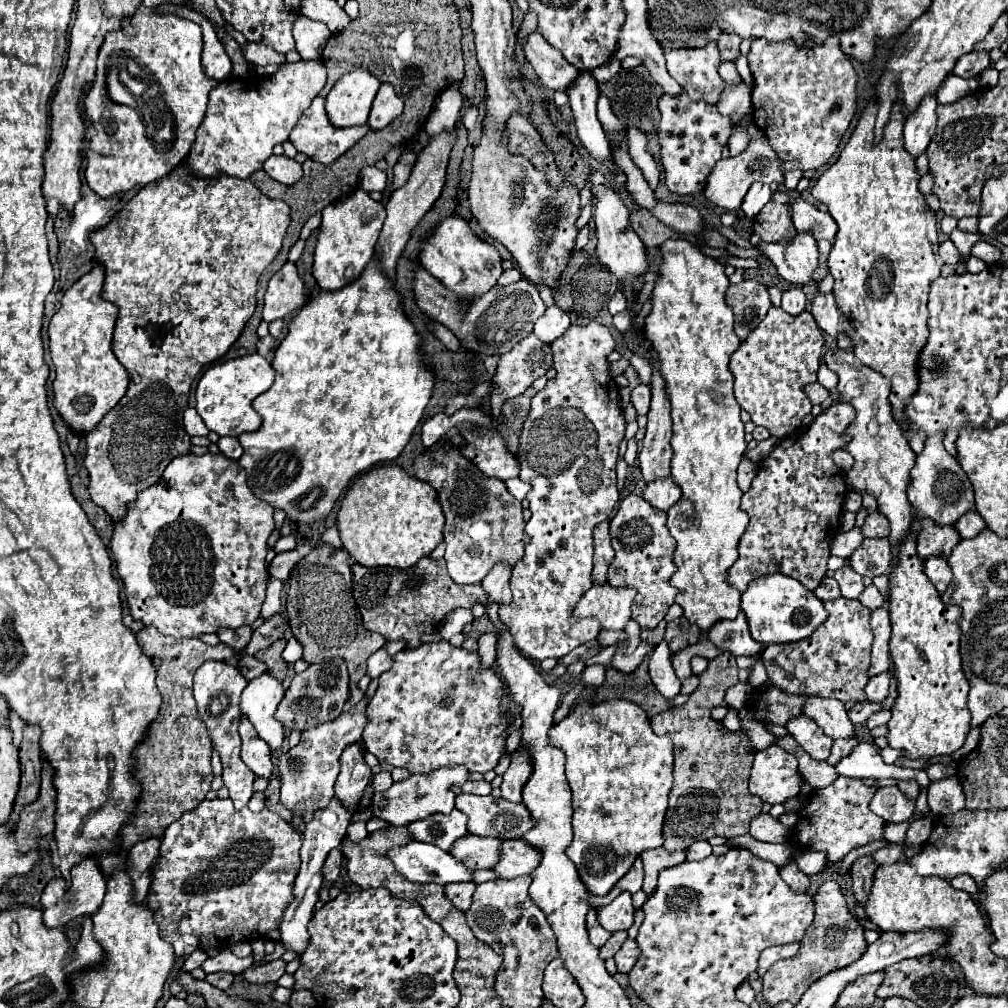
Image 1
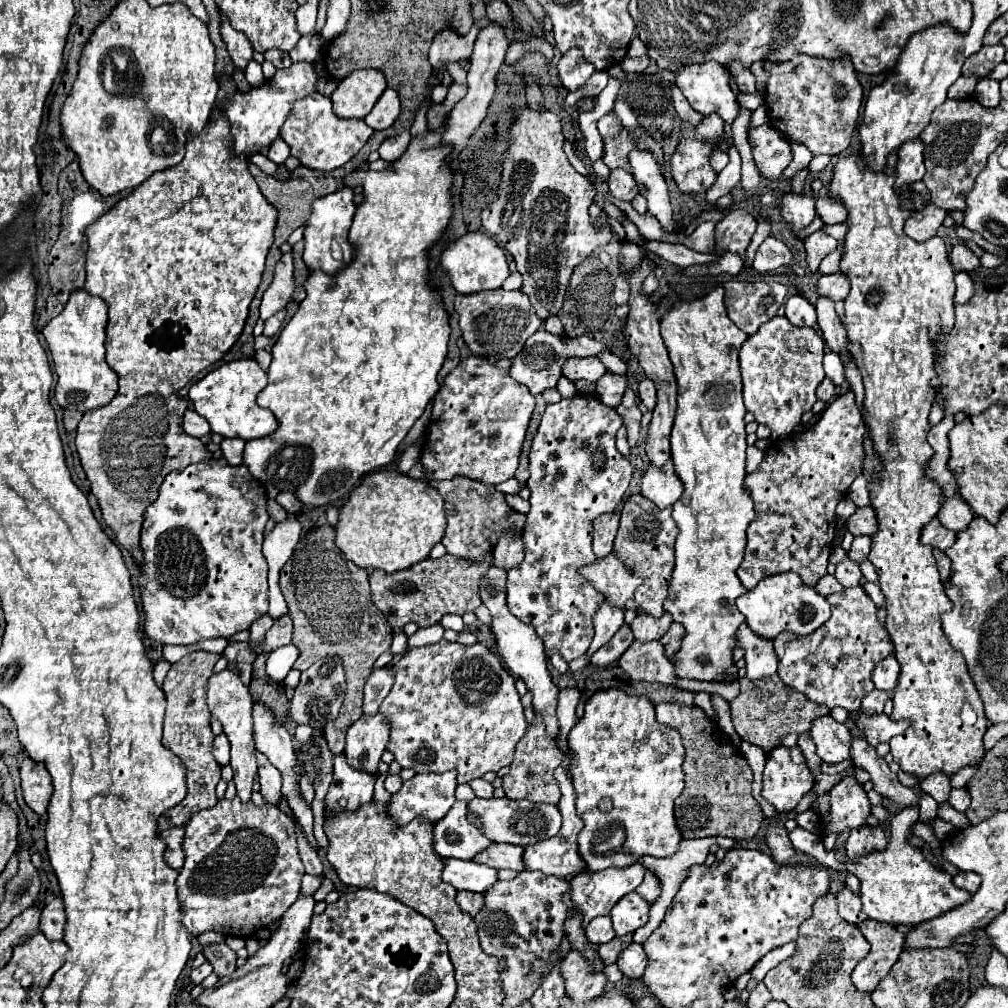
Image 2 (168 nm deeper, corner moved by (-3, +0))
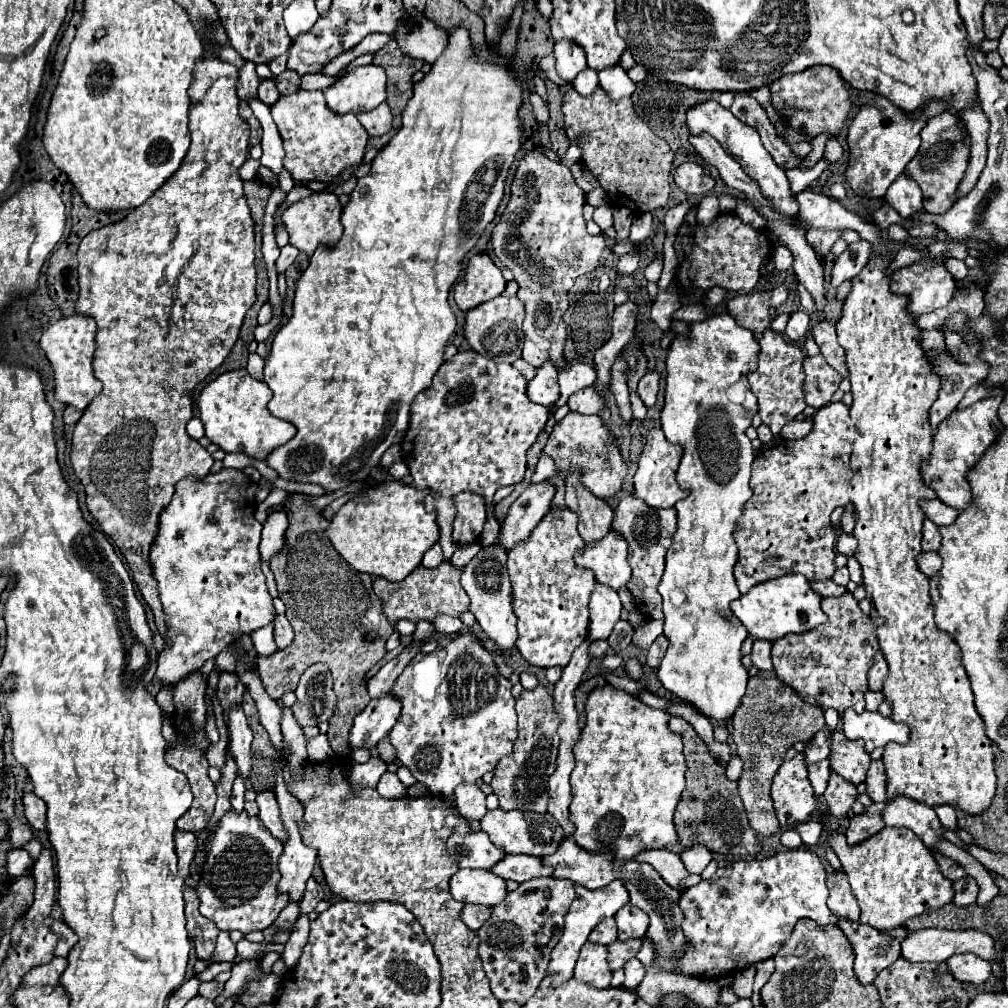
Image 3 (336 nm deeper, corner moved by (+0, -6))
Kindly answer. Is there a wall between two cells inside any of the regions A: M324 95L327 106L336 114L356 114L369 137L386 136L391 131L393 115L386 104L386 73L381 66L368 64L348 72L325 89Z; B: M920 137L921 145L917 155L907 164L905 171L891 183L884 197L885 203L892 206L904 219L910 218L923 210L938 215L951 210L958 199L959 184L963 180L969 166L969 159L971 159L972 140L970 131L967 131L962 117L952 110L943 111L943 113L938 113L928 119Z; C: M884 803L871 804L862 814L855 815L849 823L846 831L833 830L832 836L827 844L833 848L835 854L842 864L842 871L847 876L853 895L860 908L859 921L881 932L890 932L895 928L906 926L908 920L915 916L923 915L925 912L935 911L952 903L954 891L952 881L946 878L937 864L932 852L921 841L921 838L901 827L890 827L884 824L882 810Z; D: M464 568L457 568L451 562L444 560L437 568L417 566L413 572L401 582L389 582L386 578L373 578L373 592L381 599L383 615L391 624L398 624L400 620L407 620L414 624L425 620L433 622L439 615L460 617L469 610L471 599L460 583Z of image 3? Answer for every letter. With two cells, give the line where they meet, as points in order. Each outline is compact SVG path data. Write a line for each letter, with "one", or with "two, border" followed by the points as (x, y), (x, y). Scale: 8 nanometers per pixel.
A: two, border (385, 101), (371, 109), (357, 115)
B: two, border (906, 170), (920, 187), (921, 205), (924, 209)
C: two, border (885, 826), (870, 838), (853, 846), (845, 841), (843, 832)
D: one

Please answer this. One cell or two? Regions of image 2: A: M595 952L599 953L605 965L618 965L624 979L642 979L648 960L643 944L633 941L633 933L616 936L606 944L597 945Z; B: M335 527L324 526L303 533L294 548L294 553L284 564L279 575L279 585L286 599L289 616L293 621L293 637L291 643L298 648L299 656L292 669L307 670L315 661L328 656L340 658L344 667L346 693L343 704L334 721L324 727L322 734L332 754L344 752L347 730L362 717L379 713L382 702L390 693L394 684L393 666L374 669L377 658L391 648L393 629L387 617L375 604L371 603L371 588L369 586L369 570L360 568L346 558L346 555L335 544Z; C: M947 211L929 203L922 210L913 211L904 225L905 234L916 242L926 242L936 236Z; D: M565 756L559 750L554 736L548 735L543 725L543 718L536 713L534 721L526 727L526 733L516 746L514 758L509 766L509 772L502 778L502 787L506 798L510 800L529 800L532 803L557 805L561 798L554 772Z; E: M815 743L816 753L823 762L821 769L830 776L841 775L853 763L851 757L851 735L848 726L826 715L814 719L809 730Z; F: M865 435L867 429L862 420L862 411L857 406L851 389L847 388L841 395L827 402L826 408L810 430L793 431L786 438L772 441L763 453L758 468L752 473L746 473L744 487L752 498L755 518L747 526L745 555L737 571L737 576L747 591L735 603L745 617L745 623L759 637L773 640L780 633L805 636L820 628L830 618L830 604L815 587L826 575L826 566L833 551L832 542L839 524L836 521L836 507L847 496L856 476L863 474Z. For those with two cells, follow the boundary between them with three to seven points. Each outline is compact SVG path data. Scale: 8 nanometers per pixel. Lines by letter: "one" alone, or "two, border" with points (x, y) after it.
A: two, border (632, 940), (621, 952), (614, 962)
B: two, border (375, 669), (369, 674), (363, 685), (361, 705), (363, 714)
C: one
D: one
E: two, border (852, 761), (837, 762), (823, 762)
F: two, border (814, 587), (806, 584), (794, 571), (784, 571), (767, 575), (747, 590)

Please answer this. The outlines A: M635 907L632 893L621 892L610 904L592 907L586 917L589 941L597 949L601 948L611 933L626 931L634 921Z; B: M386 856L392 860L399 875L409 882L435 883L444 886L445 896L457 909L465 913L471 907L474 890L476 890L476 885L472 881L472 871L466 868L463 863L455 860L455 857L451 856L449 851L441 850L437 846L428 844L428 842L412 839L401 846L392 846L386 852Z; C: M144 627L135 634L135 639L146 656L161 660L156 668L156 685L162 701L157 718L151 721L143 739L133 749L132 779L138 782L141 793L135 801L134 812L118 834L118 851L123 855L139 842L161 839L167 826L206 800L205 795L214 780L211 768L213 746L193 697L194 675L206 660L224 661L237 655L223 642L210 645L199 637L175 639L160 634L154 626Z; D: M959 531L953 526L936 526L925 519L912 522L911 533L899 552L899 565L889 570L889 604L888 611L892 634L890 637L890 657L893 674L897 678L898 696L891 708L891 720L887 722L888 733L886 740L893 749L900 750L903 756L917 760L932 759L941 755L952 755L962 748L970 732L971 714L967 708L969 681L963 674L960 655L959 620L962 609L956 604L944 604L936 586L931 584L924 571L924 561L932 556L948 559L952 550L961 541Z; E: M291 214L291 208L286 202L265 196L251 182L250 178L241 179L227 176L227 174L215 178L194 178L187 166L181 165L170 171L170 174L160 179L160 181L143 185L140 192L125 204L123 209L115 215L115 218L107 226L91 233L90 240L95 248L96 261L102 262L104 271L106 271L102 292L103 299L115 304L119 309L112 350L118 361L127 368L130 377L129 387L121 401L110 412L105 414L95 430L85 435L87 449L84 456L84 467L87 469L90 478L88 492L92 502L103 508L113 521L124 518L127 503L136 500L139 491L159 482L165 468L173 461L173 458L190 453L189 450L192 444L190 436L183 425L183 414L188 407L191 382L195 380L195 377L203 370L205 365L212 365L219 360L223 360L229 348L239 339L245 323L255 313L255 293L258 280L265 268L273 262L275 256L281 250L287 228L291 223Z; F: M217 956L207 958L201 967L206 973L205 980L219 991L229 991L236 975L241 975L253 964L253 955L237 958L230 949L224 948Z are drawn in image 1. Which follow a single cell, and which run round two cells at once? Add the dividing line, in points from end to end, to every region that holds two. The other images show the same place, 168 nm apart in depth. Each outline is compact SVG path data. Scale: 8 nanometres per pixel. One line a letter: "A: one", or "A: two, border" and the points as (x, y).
A: two, border (596, 907), (596, 919), (612, 932)
B: two, border (471, 881), (454, 881), (447, 883), (444, 887)
C: one
D: two, border (911, 532), (915, 535), (916, 553), (924, 560)
E: one
F: two, border (206, 974), (212, 971), (227, 971), (235, 975)

